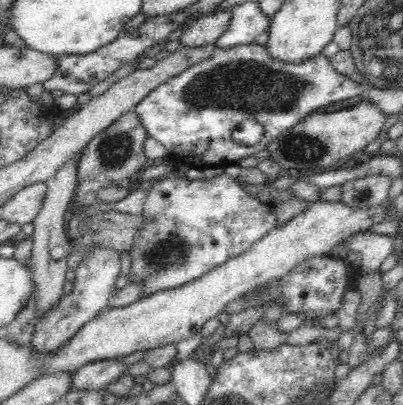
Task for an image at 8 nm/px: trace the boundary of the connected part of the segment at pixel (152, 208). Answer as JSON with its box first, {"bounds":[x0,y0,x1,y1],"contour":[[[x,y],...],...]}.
{"bounds":[128,172,277,296],"contour":[[[222,172],[220,175],[214,175],[211,179],[206,180],[188,180],[188,178],[182,178],[179,176],[173,176],[172,174],[155,180],[154,182],[147,185],[148,194],[147,199],[144,203],[143,210],[140,215],[146,216],[146,225],[142,226],[137,231],[137,236],[135,237],[135,242],[133,245],[133,250],[131,251],[130,257],[132,259],[132,269],[128,281],[141,281],[144,286],[143,295],[148,296],[151,293],[156,293],[156,291],[162,291],[165,289],[174,289],[174,287],[180,287],[184,283],[194,281],[198,277],[202,277],[205,273],[208,273],[210,269],[222,265],[228,259],[236,257],[241,253],[244,253],[246,249],[250,249],[251,245],[254,245],[262,237],[266,235],[270,229],[277,226],[277,217],[275,213],[275,206],[262,203],[260,199],[249,195],[246,190],[242,188],[228,173]]]}

